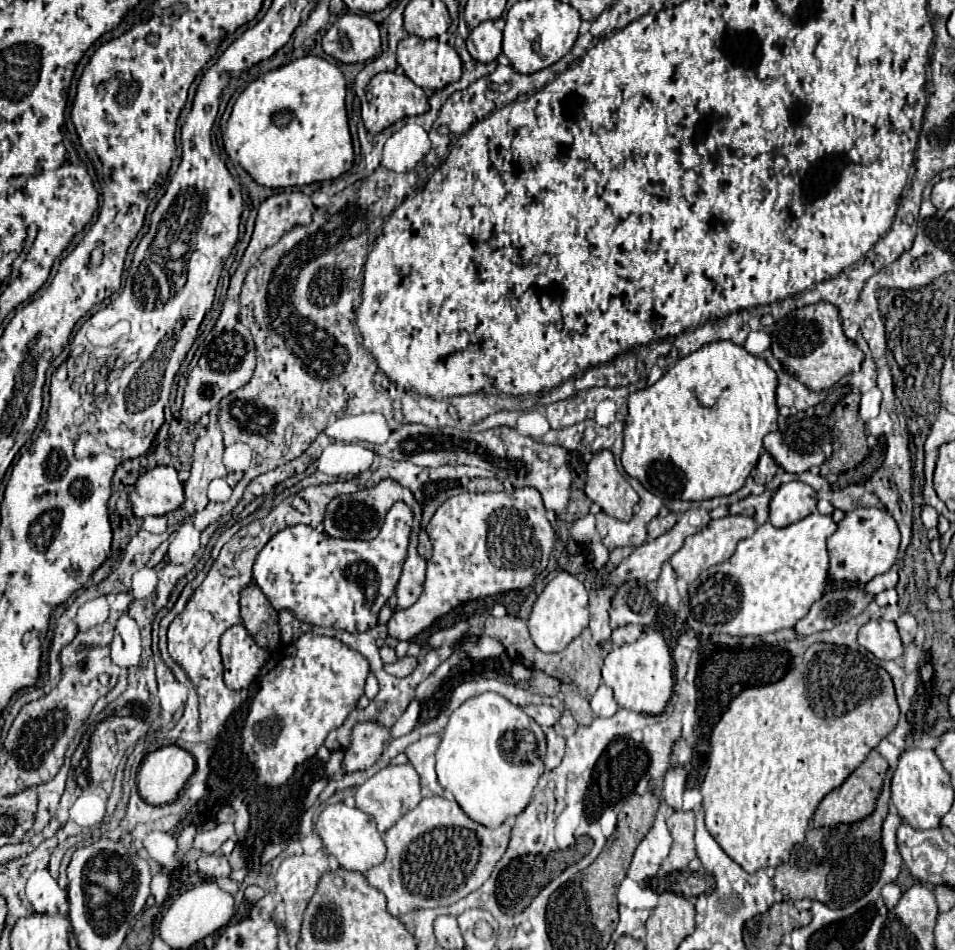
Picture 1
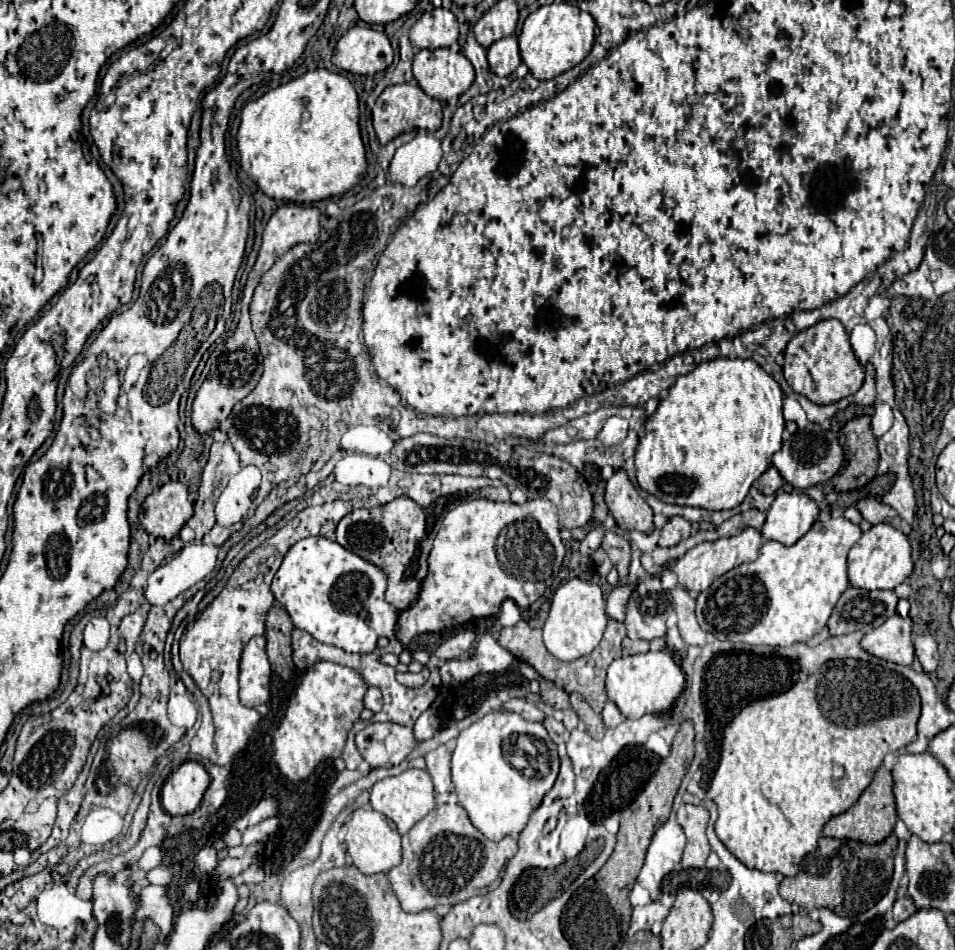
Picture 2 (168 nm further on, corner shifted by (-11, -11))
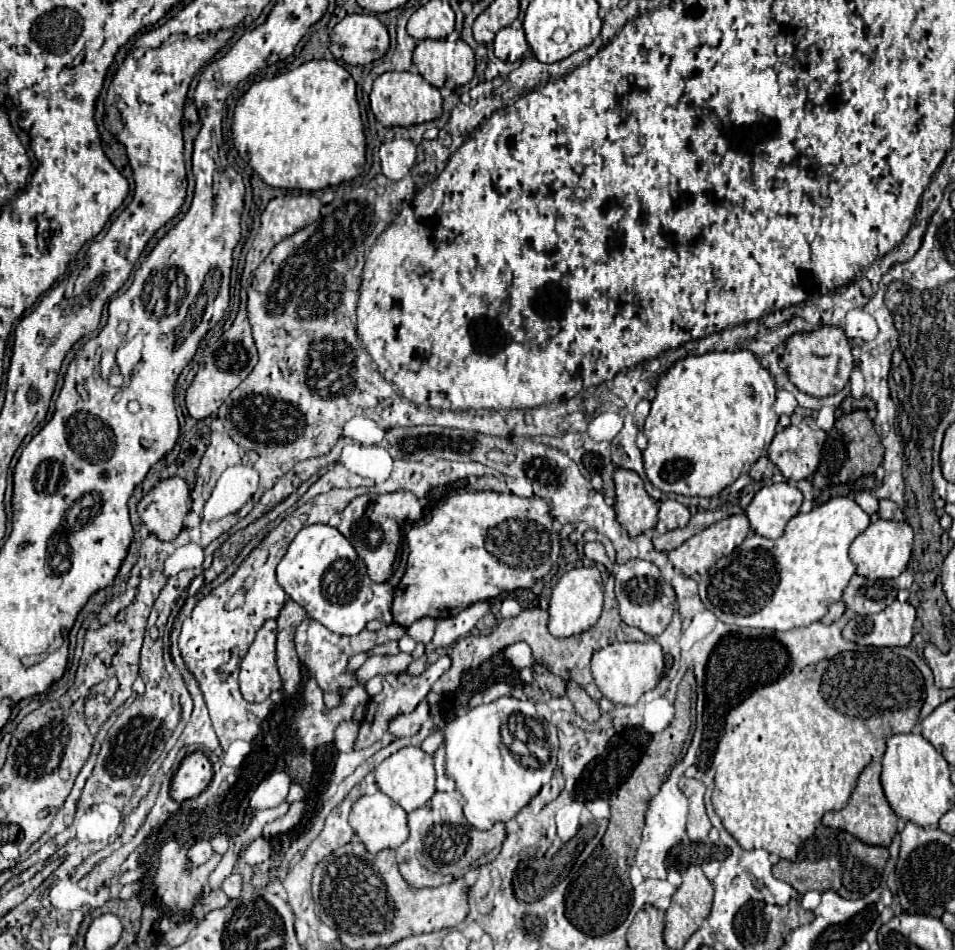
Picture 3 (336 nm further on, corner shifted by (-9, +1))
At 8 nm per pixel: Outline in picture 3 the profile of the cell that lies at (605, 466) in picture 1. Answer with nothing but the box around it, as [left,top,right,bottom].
[615,468,657,536]

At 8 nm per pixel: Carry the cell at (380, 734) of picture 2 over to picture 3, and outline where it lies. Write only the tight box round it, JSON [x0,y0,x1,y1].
[389,700,429,738]

